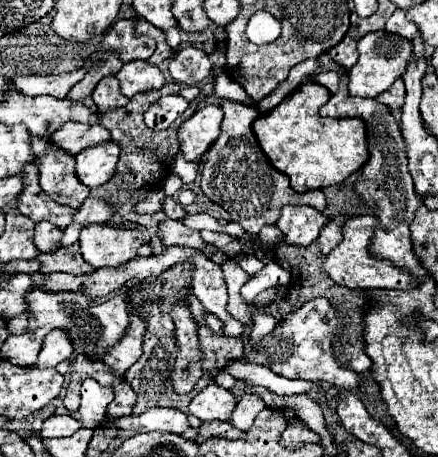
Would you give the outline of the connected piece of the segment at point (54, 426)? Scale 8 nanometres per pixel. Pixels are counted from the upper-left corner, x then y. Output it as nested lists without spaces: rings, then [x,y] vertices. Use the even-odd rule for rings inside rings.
[[[53,413],[51,417],[47,417],[43,421],[43,429],[41,429],[41,437],[69,437],[73,435],[77,429],[81,429],[81,423],[73,417],[73,415],[59,415]]]

